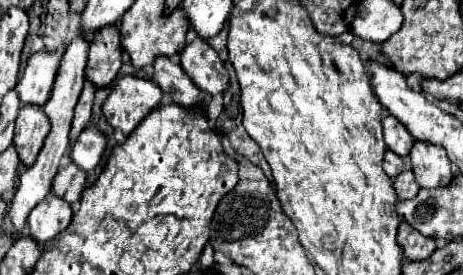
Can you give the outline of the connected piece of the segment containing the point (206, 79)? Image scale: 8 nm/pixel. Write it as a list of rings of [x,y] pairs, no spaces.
[[[196,38],[180,52],[180,64],[194,84],[206,94],[222,94],[228,88],[228,70],[220,62],[218,54],[202,40]]]

